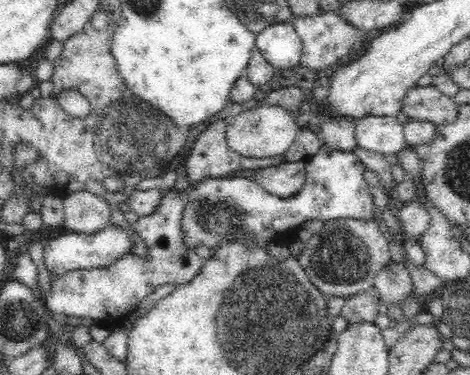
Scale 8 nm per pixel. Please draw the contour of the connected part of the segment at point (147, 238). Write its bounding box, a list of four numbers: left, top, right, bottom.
[42,189,204,328]

